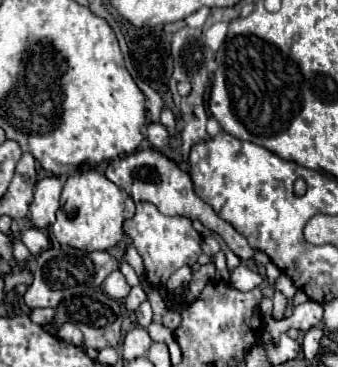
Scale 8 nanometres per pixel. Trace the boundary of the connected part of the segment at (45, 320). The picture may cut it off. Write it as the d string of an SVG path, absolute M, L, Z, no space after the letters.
M37 308L31 312L31 320L35 324L46 325L50 323L56 314L56 310L54 308Z

